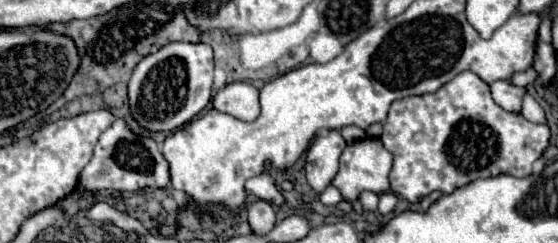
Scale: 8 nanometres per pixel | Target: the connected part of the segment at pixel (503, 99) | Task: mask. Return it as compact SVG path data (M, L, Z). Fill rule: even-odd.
M505 80L493 82L491 84L491 94L493 100L507 112L519 114L521 112L521 104L523 104L523 96L525 96L525 88L517 88Z

